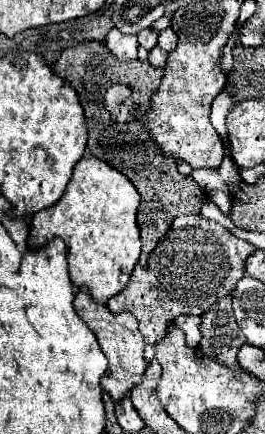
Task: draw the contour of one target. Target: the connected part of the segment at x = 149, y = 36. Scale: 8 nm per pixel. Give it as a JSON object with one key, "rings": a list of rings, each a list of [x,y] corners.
{"rings":[[[153,28],[141,30],[141,32],[137,34],[137,38],[139,38],[139,44],[141,44],[143,48],[147,48],[147,50],[151,50],[151,48],[157,44],[157,32],[155,32]]]}

